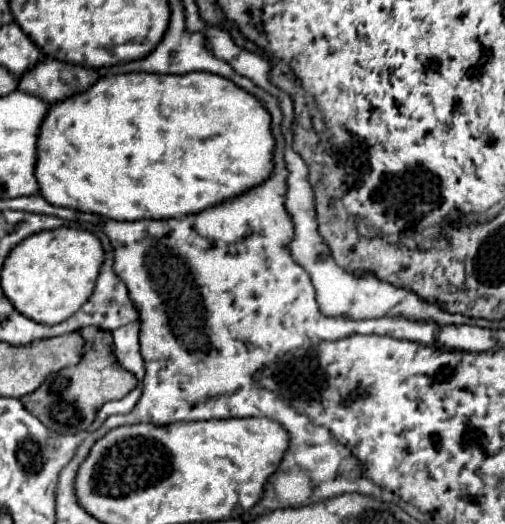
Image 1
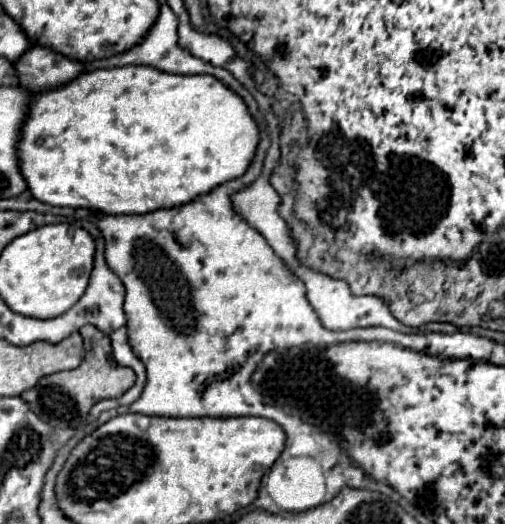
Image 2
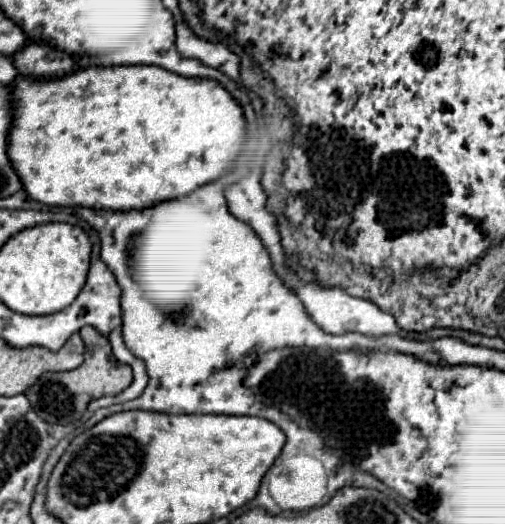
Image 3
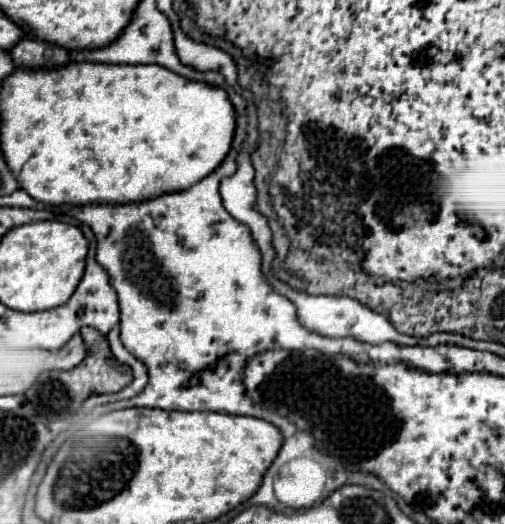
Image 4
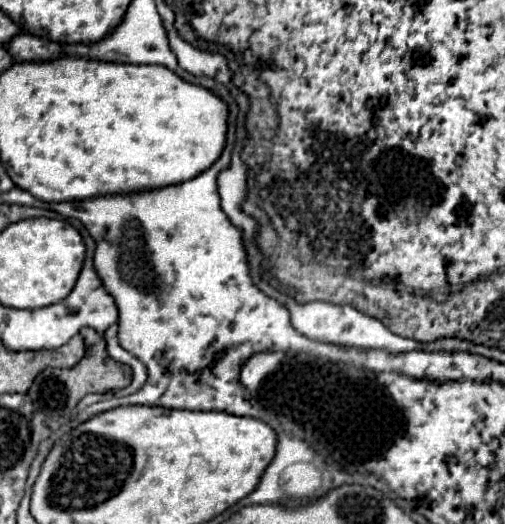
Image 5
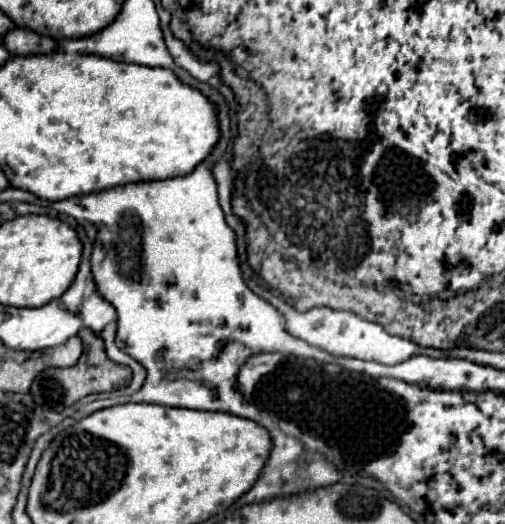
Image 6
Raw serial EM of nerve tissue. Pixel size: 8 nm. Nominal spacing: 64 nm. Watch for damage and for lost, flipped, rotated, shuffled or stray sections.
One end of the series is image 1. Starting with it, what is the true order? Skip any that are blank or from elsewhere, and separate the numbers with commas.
1, 2, 3, 4, 5, 6

